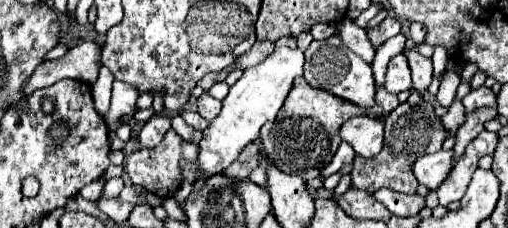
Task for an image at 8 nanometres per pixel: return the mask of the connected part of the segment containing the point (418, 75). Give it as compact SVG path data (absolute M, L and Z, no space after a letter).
M403 48L403 54L407 56L409 68L411 68L411 76L413 76L413 88L417 92L425 92L433 80L433 66L431 66L431 58L425 58L417 52L417 48Z

